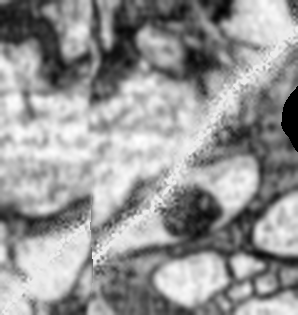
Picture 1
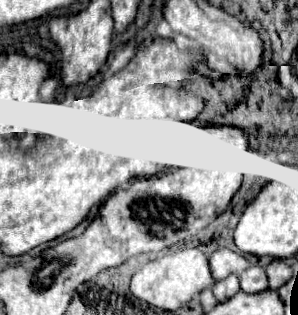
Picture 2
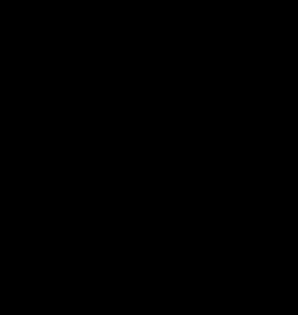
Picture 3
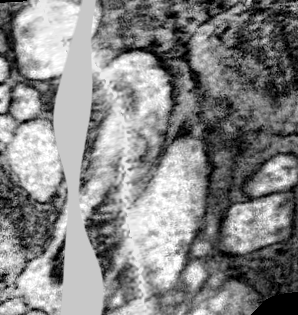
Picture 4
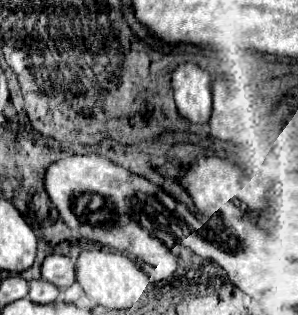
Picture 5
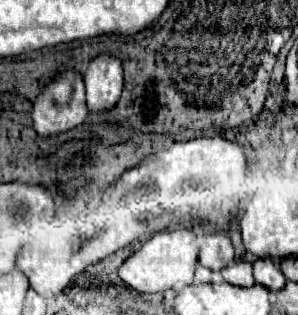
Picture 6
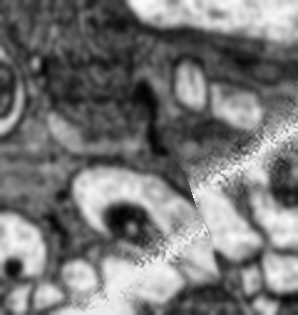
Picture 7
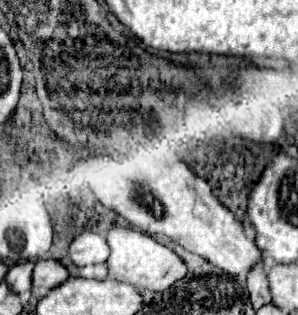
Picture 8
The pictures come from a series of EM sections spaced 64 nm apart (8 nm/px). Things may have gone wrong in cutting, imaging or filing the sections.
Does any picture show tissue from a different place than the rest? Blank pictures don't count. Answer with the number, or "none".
none

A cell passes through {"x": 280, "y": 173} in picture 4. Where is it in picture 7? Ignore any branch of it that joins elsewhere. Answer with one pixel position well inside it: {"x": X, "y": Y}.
{"x": 191, "y": 82}

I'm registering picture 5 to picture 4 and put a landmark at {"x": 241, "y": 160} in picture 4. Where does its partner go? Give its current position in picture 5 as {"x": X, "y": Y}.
{"x": 167, "y": 107}

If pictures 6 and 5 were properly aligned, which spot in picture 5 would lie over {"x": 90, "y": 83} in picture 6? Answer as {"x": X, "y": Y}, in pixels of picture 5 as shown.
{"x": 207, "y": 104}

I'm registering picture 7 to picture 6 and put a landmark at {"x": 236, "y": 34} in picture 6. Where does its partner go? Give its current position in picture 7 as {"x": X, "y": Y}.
{"x": 71, "y": 57}

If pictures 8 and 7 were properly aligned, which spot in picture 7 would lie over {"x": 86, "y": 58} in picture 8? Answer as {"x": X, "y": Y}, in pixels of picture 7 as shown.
{"x": 93, "y": 77}

